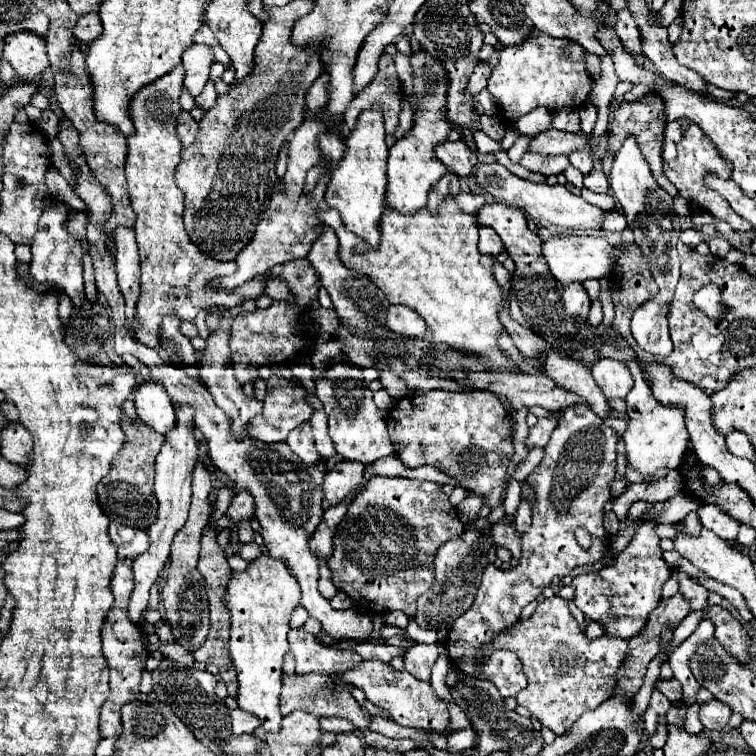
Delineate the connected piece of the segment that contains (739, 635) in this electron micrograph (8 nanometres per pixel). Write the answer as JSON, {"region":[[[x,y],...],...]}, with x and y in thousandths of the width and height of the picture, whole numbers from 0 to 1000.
{"region":[[[943,802],[935,807],[935,815],[938,820],[946,823],[946,844],[948,849],[954,849],[954,854],[959,854],[962,862],[967,862],[972,870],[978,870],[980,876],[988,876],[991,873],[991,854],[993,854],[993,847],[983,831],[983,825],[970,817],[959,804],[951,804],[951,802]]]}

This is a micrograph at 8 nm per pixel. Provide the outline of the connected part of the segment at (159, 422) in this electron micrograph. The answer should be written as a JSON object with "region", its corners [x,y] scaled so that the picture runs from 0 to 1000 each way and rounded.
{"region":[[[189,503],[176,519],[181,550],[210,574],[221,574],[231,563],[231,540],[213,503]]]}

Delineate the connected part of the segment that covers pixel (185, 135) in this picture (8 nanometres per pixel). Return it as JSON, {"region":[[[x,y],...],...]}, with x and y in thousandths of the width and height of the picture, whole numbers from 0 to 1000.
{"region":[[[239,148],[234,159],[234,180],[239,185],[239,193],[253,193],[253,188],[261,183],[263,169],[261,161],[253,156],[250,148]]]}

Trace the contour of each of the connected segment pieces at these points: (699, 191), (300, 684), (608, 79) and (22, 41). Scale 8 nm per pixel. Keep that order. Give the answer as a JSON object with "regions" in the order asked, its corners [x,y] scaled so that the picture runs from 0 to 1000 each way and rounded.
{"regions":[[[[911,164],[911,169],[906,172],[901,188],[896,188],[896,209],[880,217],[880,233],[885,235],[885,241],[890,241],[890,246],[896,246],[898,259],[903,259],[914,272],[922,272],[927,278],[943,283],[948,291],[956,291],[967,296],[974,306],[989,306],[995,303],[995,298],[985,290],[975,284],[960,263],[947,253],[934,250],[930,243],[933,230],[948,230],[951,235],[966,235],[967,220],[951,206],[948,196],[943,193],[943,188],[927,175],[927,169],[922,164]]],[[[374,892],[374,913],[372,913],[372,929],[369,929],[372,944],[380,947],[388,939],[401,939],[411,942],[417,947],[448,947],[470,955],[475,963],[485,963],[491,955],[491,947],[483,937],[478,937],[470,923],[464,921],[462,910],[443,913],[440,897],[430,897],[425,892]]],[[[806,74],[795,77],[795,90],[798,90],[798,98],[795,98],[795,103],[787,106],[784,119],[782,119],[779,130],[776,130],[776,135],[790,143],[790,164],[787,164],[787,172],[782,177],[782,196],[784,198],[787,198],[787,190],[790,190],[792,180],[798,180],[803,175],[808,132],[811,132],[813,114],[819,108],[819,103],[816,103],[816,98],[811,93],[811,79]]],[[[20,42],[7,50],[4,74],[30,106],[44,106],[65,87],[60,53],[44,42]]]]}

